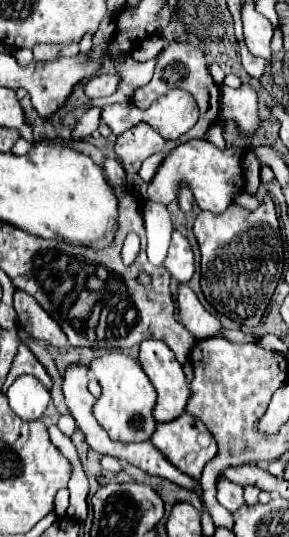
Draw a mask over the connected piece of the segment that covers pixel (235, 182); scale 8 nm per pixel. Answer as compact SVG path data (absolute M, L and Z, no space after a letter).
M190 139L188 143L182 143L170 151L170 155L162 163L160 171L156 172L154 179L148 185L149 199L169 205L177 198L179 184L188 183L194 193L196 205L202 211L210 211L210 213L218 215L218 213L226 211L226 207L234 201L234 197L240 191L244 191L246 179L242 173L242 159L244 159L244 147L238 147L238 149L228 147L228 149L220 151L218 147L214 147L208 141Z

